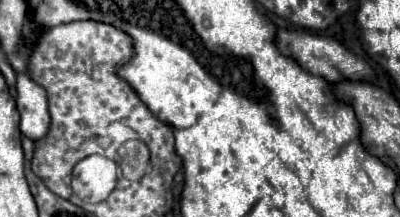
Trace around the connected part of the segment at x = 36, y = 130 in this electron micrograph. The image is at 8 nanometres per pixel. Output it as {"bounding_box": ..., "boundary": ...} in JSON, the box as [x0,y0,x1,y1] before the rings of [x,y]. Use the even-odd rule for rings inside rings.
{"bounding_box":[16,73,50,141],"boundary":[[[18,73],[16,81],[16,107],[20,111],[20,131],[36,141],[46,135],[50,127],[50,115],[48,115],[48,101],[46,91],[38,83],[34,83],[26,73]]]}

